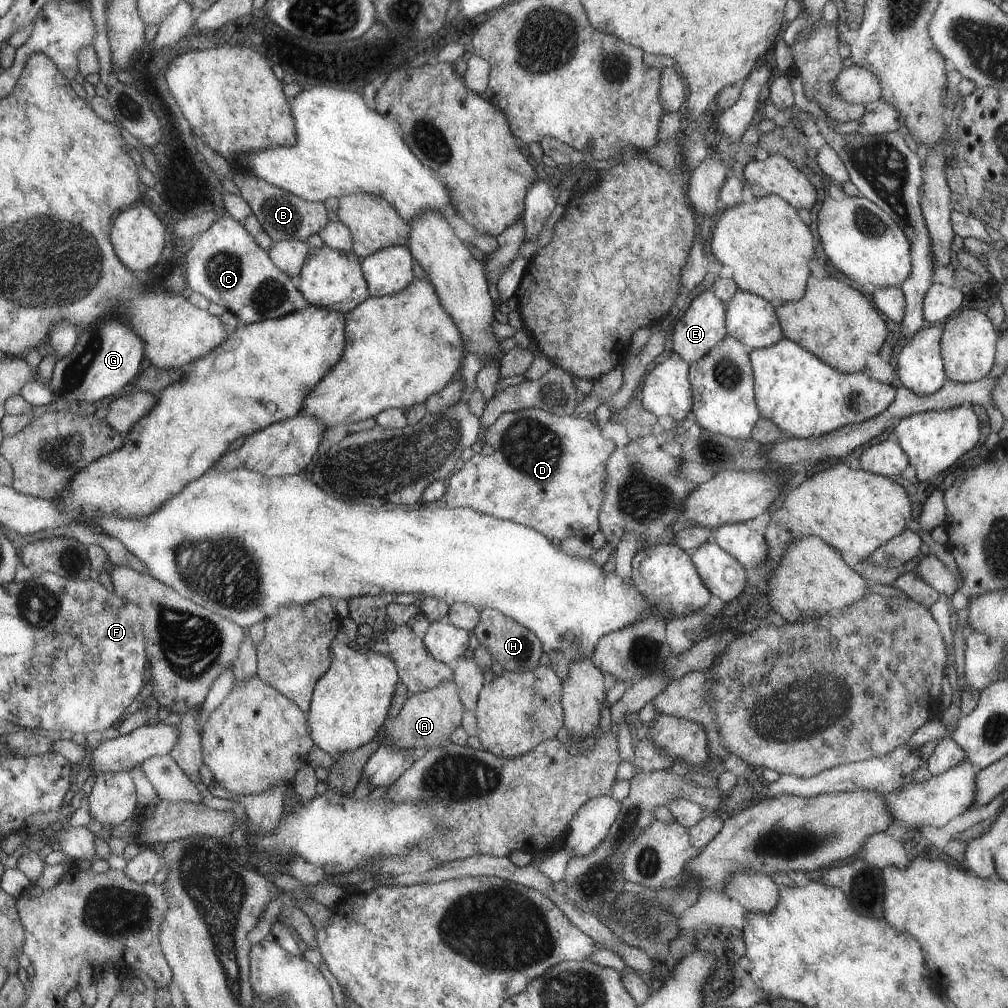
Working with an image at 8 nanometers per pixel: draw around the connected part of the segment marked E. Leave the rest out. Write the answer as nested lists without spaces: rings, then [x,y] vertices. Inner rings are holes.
[[[703,291],[697,294],[683,312],[681,318],[677,318],[671,332],[671,348],[685,362],[698,361],[705,356],[722,340],[726,334],[726,308],[727,304],[716,297],[713,291]]]

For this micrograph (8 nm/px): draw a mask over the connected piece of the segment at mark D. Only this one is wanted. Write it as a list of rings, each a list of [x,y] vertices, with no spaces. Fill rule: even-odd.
[[[536,408],[517,409],[516,411],[509,411],[501,413],[500,417],[495,422],[483,429],[480,438],[480,445],[491,446],[491,454],[483,456],[483,454],[476,451],[469,460],[463,463],[463,466],[455,471],[455,474],[448,478],[446,483],[446,491],[444,492],[445,504],[450,509],[455,507],[469,507],[474,511],[494,516],[498,519],[505,519],[514,523],[522,524],[526,527],[531,527],[541,534],[544,534],[550,540],[560,540],[560,542],[570,536],[578,536],[589,540],[591,535],[598,529],[598,518],[600,507],[602,506],[604,492],[606,488],[607,462],[608,457],[615,450],[615,444],[611,440],[605,440],[599,432],[599,428],[589,421],[585,416],[575,417],[573,414],[558,417],[552,414],[547,414],[547,411]]]

